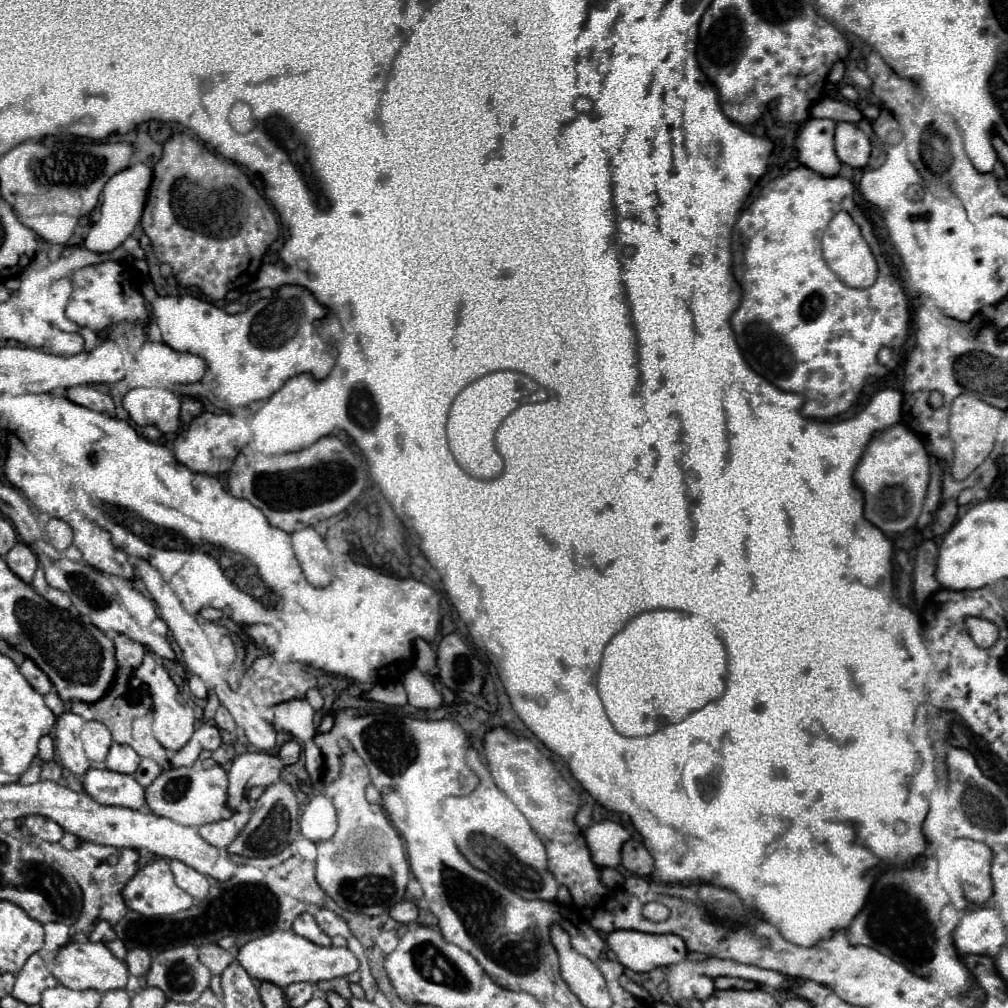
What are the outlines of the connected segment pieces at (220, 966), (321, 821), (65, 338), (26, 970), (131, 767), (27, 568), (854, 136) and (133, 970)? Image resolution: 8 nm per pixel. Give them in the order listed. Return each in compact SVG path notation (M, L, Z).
M206 943L200 947L200 961L210 969L210 973L220 975L234 961L234 955L216 943Z
M322 793L314 795L304 809L300 829L302 835L310 841L330 839L336 831L336 809L332 801L328 801L328 797Z
M58 333L52 341L52 353L56 355L72 355L84 349L84 339L76 333Z
M34 953L26 961L26 965L20 969L20 973L16 975L12 997L26 1005L36 1005L40 1003L42 991L48 987L56 987L56 985L58 981L46 967L44 953Z
M114 743L108 757L106 757L106 767L116 773L134 773L140 765L140 755L130 747L130 745L120 745Z
M18 541L18 543L8 551L8 555L6 555L4 559L6 559L8 567L10 567L22 581L26 581L26 583L32 581L34 571L36 571L36 567L38 567L38 559L36 559L34 551L32 551L26 543Z
M838 123L836 125L836 155L842 163L854 167L854 169L864 169L870 159L870 139L854 125L854 123Z
M130 949L128 957L126 957L126 965L128 965L130 975L134 975L134 977L146 975L148 969L150 969L150 955L148 955L148 951L144 951L144 949Z

